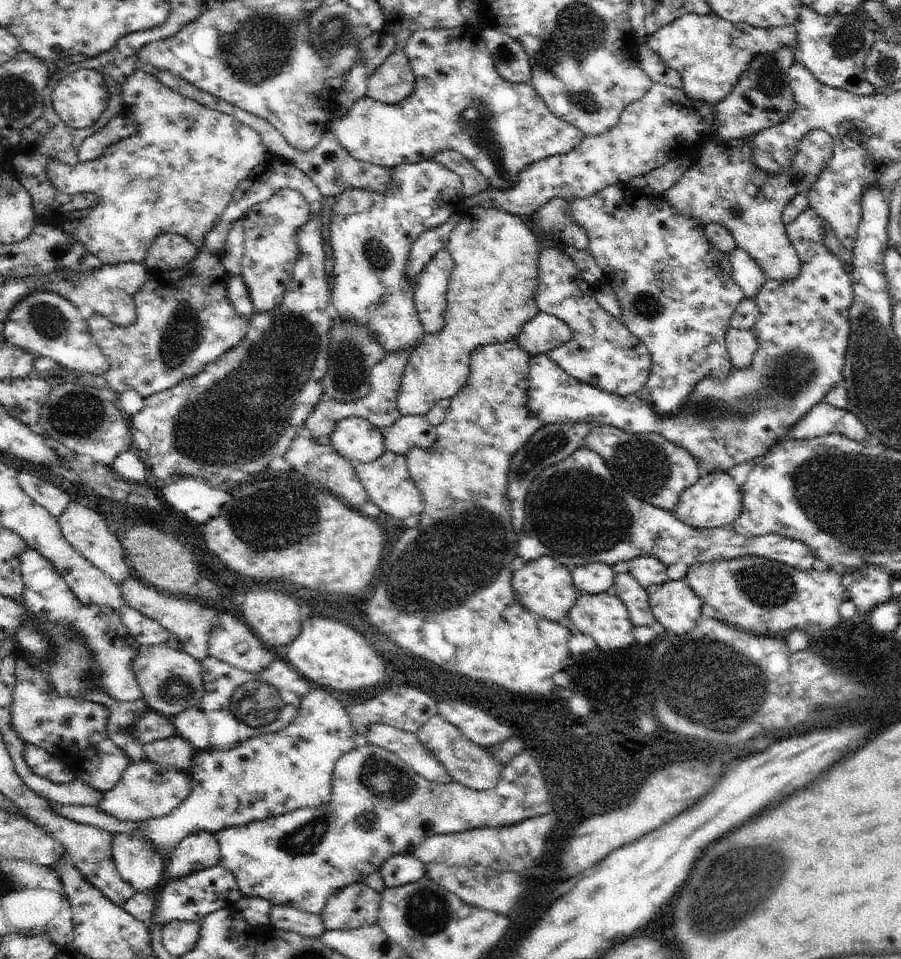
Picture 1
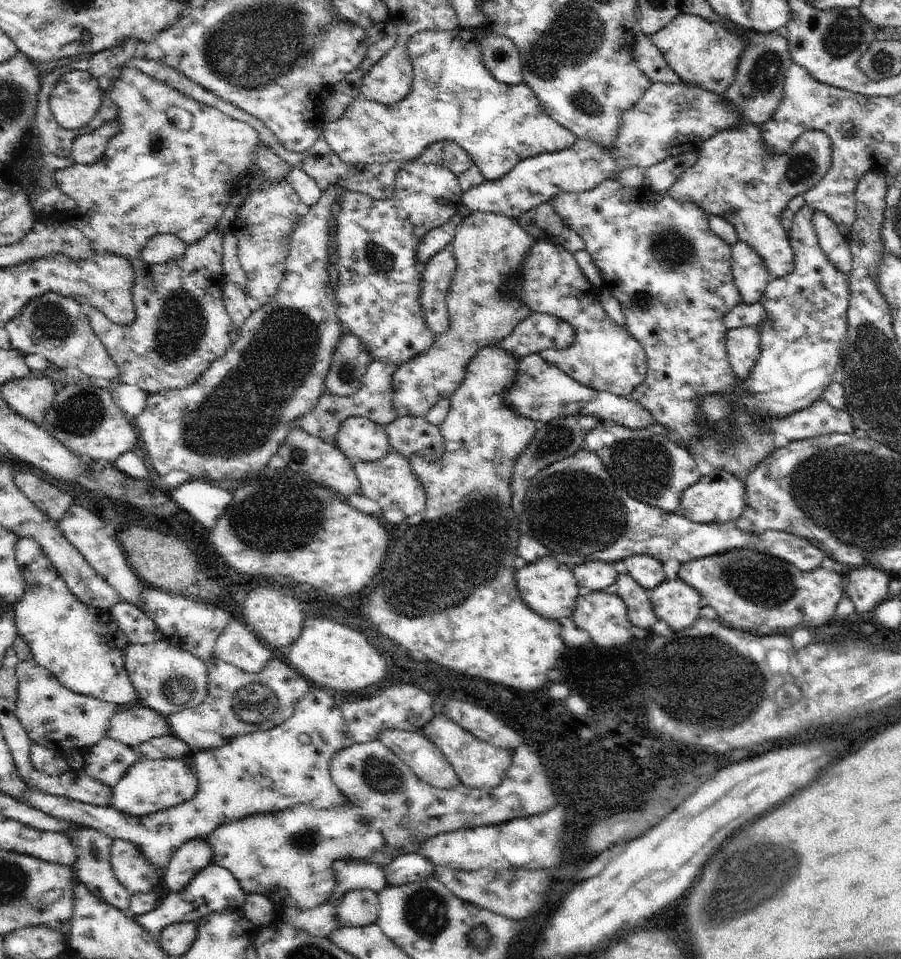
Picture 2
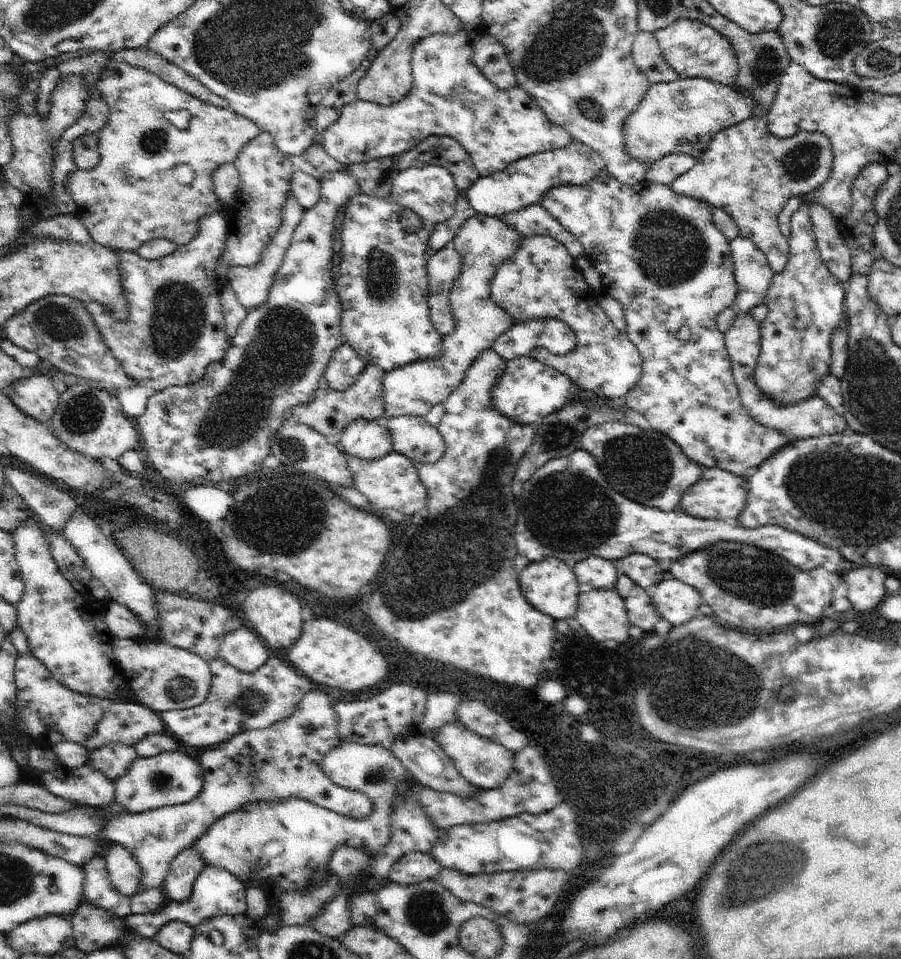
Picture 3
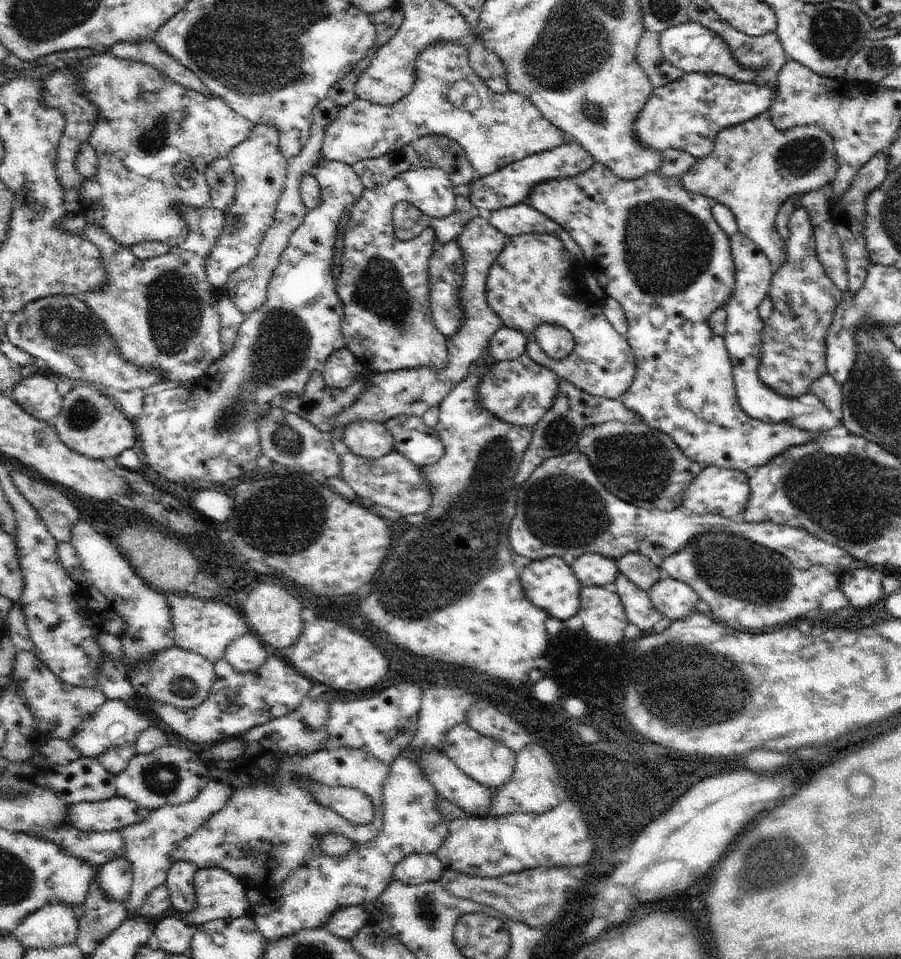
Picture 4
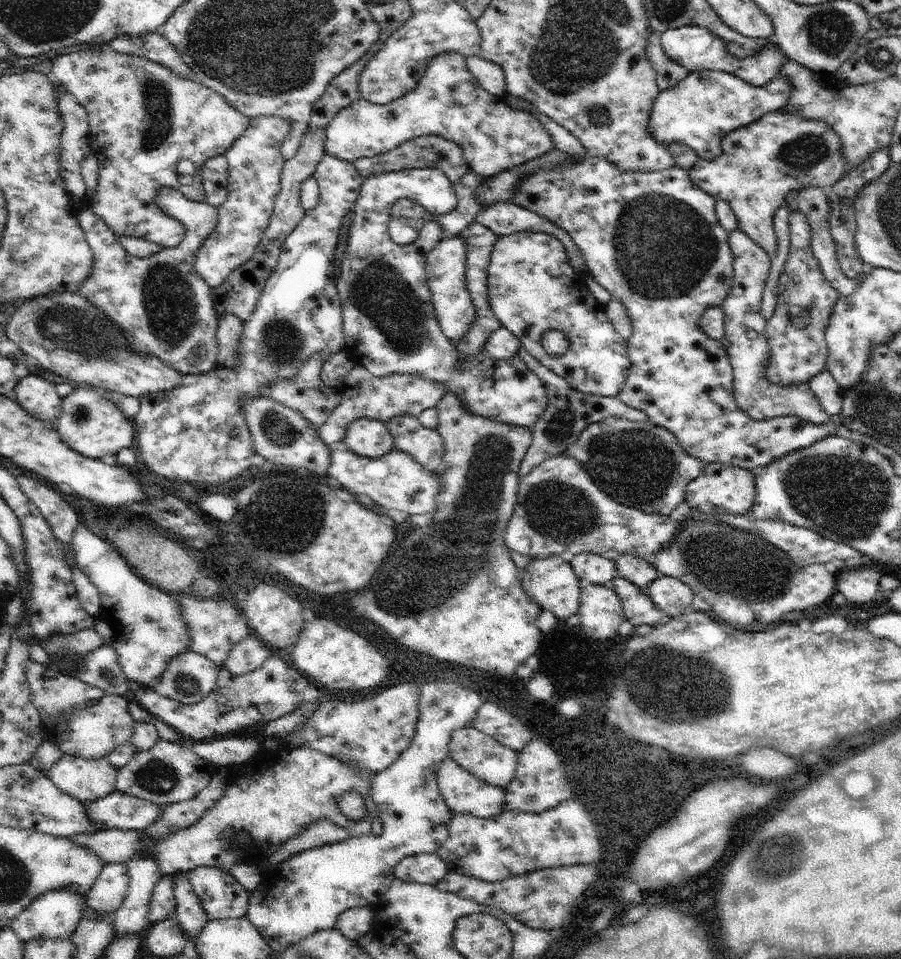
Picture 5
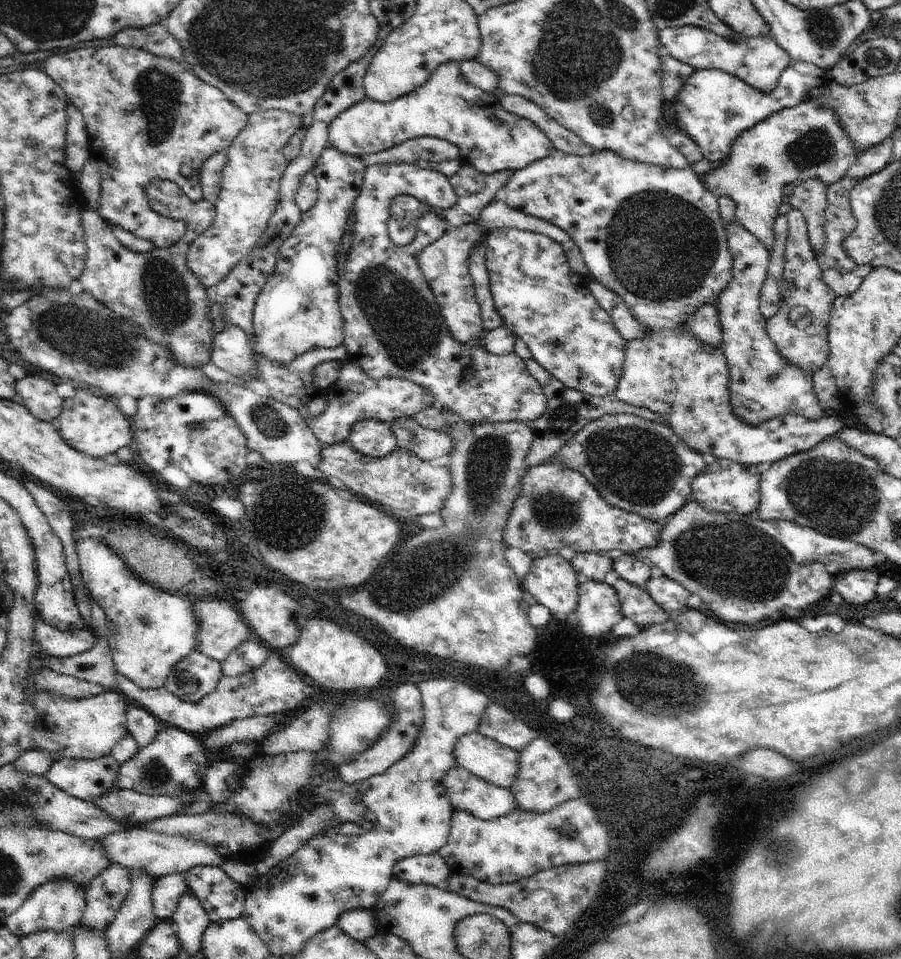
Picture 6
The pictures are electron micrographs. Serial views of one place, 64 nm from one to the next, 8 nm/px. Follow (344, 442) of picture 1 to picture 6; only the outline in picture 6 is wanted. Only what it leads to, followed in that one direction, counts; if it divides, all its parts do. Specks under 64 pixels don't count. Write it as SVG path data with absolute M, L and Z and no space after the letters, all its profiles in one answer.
M359 420L351 426L347 444L363 456L383 458L397 448L397 438L391 432L389 422L375 422L375 420Z

